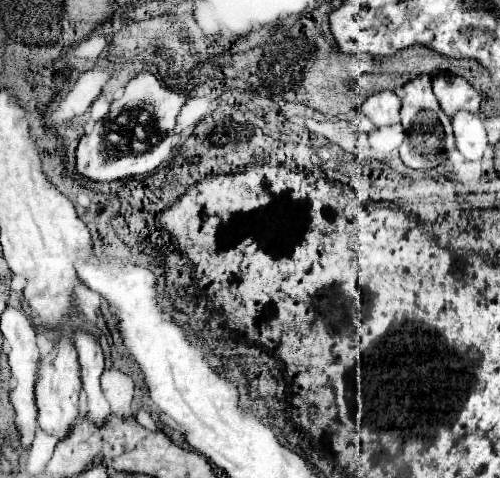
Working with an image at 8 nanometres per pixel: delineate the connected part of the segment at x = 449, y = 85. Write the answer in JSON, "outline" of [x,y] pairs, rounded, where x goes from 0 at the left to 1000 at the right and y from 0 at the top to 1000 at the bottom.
{"outline":[[[902,151],[866,155],[866,192],[890,238],[906,238],[914,230],[954,234],[962,218],[962,197],[922,159]]]}

